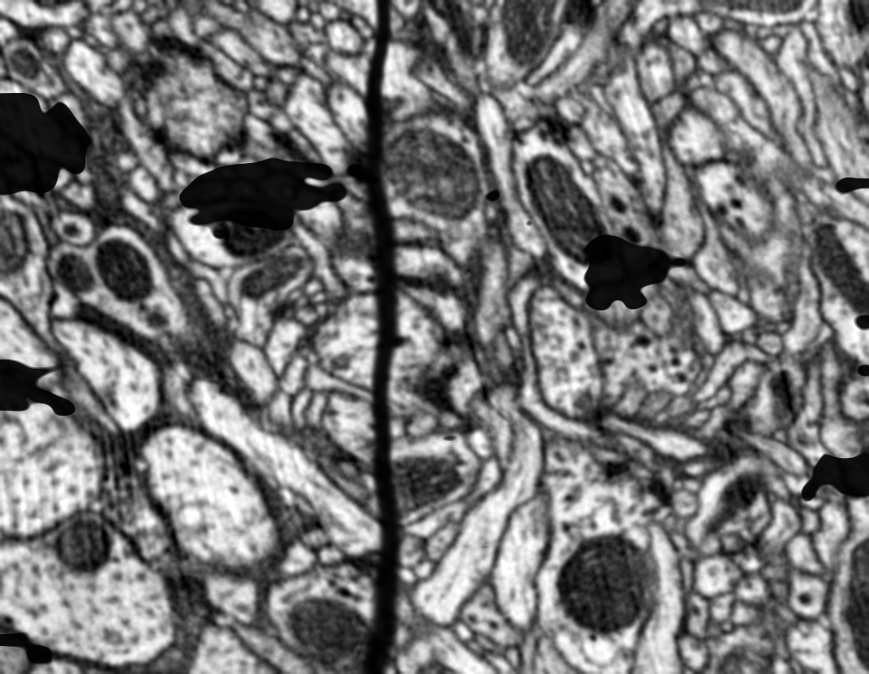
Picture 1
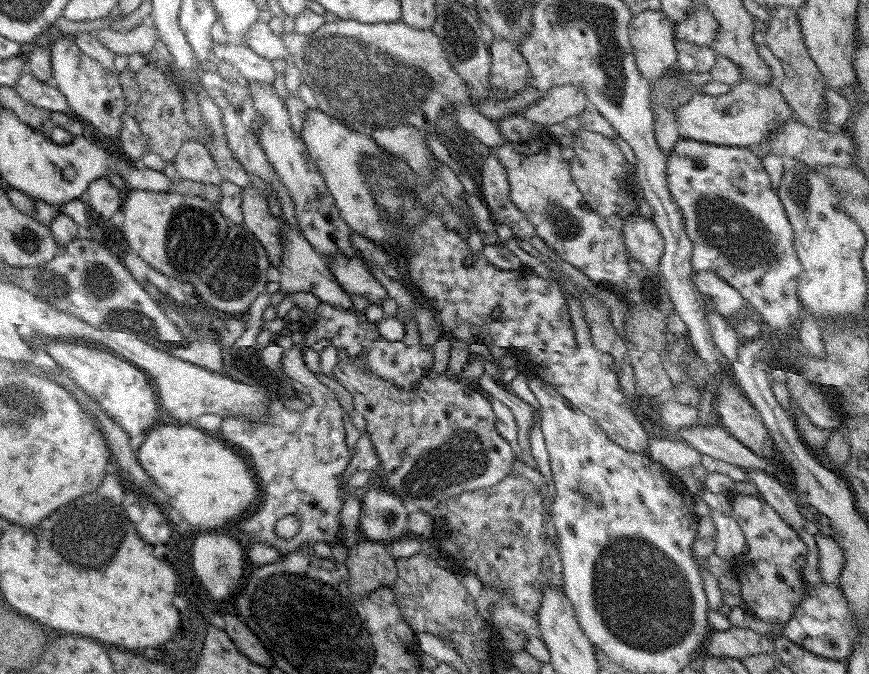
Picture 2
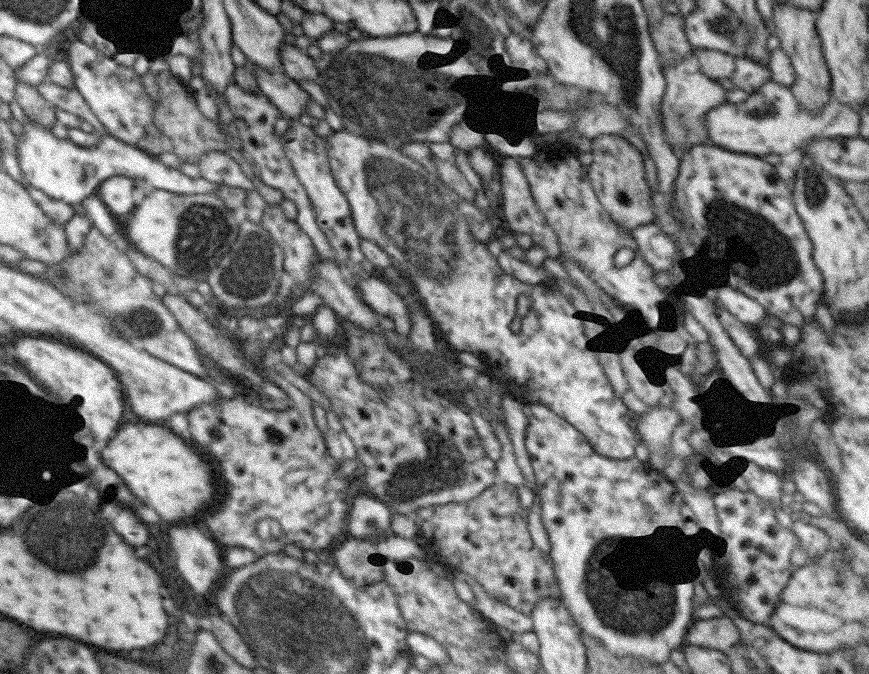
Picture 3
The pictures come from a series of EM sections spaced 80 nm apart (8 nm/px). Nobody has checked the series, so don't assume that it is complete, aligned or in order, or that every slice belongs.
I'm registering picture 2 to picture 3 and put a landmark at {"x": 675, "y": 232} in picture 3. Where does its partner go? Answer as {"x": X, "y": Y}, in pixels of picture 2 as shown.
{"x": 656, "y": 218}

